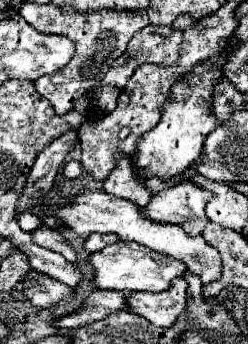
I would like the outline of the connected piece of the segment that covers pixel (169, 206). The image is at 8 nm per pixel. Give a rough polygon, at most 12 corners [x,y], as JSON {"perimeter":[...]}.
{"perimeter":[[190,181],[152,197],[140,213],[202,235],[212,193]]}

